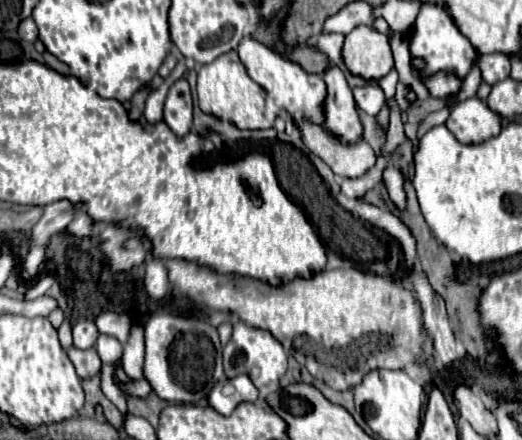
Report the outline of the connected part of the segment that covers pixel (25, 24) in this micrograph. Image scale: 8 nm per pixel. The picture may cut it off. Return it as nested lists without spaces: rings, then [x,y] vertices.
[[[31,18],[21,21],[18,26],[18,34],[21,40],[34,43],[38,39],[38,29]]]

